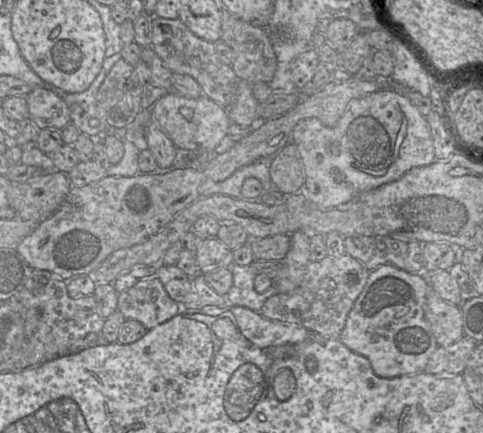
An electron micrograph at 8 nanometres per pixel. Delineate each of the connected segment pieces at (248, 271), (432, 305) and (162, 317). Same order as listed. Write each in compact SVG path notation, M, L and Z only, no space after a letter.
M233 264L231 267L233 274L233 285L225 296L230 304L249 308L260 312L266 300L278 293L275 286L271 286L263 293L254 289L255 276L252 267Z
M430 287L425 295L424 315L440 347L449 346L464 335L460 306L445 302Z
M149 277L137 282L129 289L118 295L117 311L121 312L126 320L136 320L147 330L170 320L181 311L182 306L174 301L165 290L157 277Z

